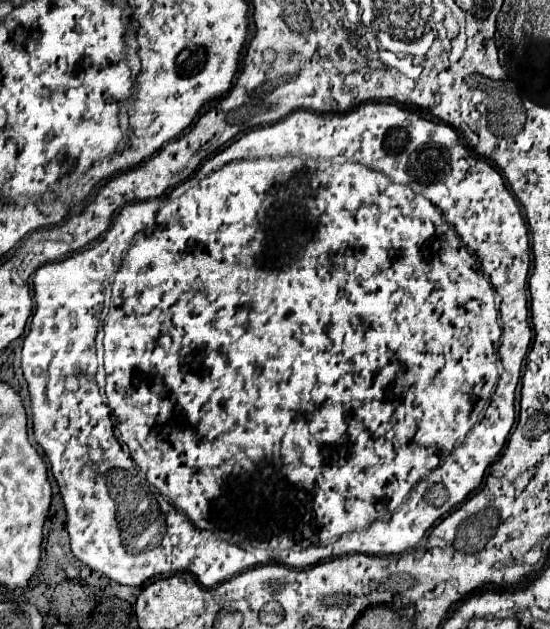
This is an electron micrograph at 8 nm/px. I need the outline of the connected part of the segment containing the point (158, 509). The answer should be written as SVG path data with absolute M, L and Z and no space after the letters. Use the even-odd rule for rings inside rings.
M363 102L363 104L359 104L359 106L355 106L355 108L351 108L351 110L349 110L349 112L345 112L345 114L317 114L317 112L309 112L309 110L295 110L295 112L291 112L291 114L289 114L289 116L285 116L285 118L283 118L283 120L279 120L279 122L275 122L275 124L271 124L271 126L265 126L265 128L257 128L257 130L250 130L250 131L249 131L249 132L246 132L246 133L244 133L244 134L243 134L243 135L242 135L242 136L241 136L241 138L239 138L239 139L238 139L238 140L237 140L237 141L235 141L235 142L233 142L233 143L232 143L232 144L231 144L231 145L230 145L230 146L229 146L229 147L227 147L227 148L225 148L225 149L224 149L224 150L222 150L222 151L220 151L220 152L219 152L219 153L217 153L217 154L216 154L216 155L215 155L215 156L214 156L214 157L213 157L213 158L211 158L211 160L207 160L207 161L205 161L205 162L204 162L204 163L203 163L203 164L202 164L202 166L201 166L201 167L200 167L200 168L199 168L199 169L198 169L198 170L197 170L197 171L196 171L196 177L198 177L198 179L199 179L199 180L198 180L198 182L197 182L197 183L196 183L196 184L195 184L195 186L191 186L191 188L189 188L189 190L187 190L187 191L186 191L186 192L185 192L185 193L184 193L184 194L182 194L182 195L181 195L181 196L179 196L179 198L175 198L175 200L171 200L171 202L167 202L167 204L165 204L165 206L163 206L163 208L161 208L161 210L159 210L159 212L157 212L157 208L159 208L159 202L157 202L157 200L145 200L145 202L131 202L131 204L125 204L125 206L123 206L123 208L121 208L121 210L119 210L119 214L117 214L117 216L115 216L115 218L113 218L113 222L111 222L111 228L109 228L109 230L107 230L107 232L105 232L105 236L103 236L103 238L101 238L101 240L99 240L99 242L95 242L95 244L93 244L93 246L91 246L91 248L87 248L87 250L81 250L81 252L77 252L77 254L73 254L73 256L69 256L69 258L65 258L65 260L61 260L61 262L49 262L49 264L43 264L43 266L41 266L41 268L39 268L39 270L37 270L37 272L35 272L35 278L33 278L33 288L35 288L35 302L37 302L37 310L35 310L35 316L33 316L33 322L31 322L31 332L29 332L29 336L27 336L27 338L25 338L25 344L23 344L23 354L21 354L21 368L23 368L23 376L25 376L25 380L27 380L27 386L29 386L29 396L31 396L31 418L33 418L33 430L35 430L35 440L37 440L37 444L39 444L39 446L41 446L41 448L43 448L43 452L45 452L45 456L47 456L47 460L49 460L49 462L51 462L51 472L53 472L53 476L55 476L55 480L57 480L57 484L59 484L59 490L61 490L61 496L63 496L63 502L65 502L65 510L67 510L67 530L69 530L69 536L71 536L71 550L73 550L73 554L75 554L75 556L77 556L77 558L79 558L79 560L81 560L81 562L83 562L83 564L87 564L87 566L89 566L89 568L91 568L91 570L95 570L95 572L101 572L101 574L105 574L105 576L107 576L107 578L111 578L111 580L115 580L115 582L119 582L119 584L125 584L125 586L143 586L143 584L145 584L145 582L147 582L147 580L151 580L151 578L155 578L155 576L163 576L163 574L169 574L169 572L179 572L179 570L187 570L187 572L191 572L191 574L195 574L195 576L197 576L197 578L199 578L199 582L201 582L201 584L203 584L203 586L205 586L205 588L213 588L213 586L217 586L217 584L219 584L219 582L225 582L225 580L227 580L227 578L231 578L231 576L235 576L235 574L239 574L239 572L243 572L243 570L247 570L247 568L253 568L253 566L261 566L261 564L281 564L281 566L286 566L286 567L289 567L289 568L309 568L309 566L315 566L315 564L317 564L317 560L319 560L319 562L323 562L323 560L329 560L329 558L339 558L339 556L347 556L347 554L371 554L371 556L377 556L377 554L379 554L379 556L389 556L389 554L403 554L403 552L405 552L405 550L409 550L409 548L413 548L413 546L417 546L417 544L419 544L419 540L421 540L421 538L423 538L423 536L425 536L425 532L427 532L427 530L429 530L429 528L431 528L431 526L433 526L433 524L435 524L435 522L437 522L437 520L439 520L439 518L441 518L441 516L445 516L445 514L447 514L447 512L449 512L449 510L451 510L451 508L455 508L455 506L457 506L457 504L459 504L459 502L463 502L463 500L465 500L465 498L467 498L467 496L469 496L469 494L471 494L471 492L473 492L473 490L475 490L475 488L479 488L479 484L481 484L481 482L483 482L483 476L485 476L485 472L487 472L487 468L489 468L489 466L491 466L491 464L493 464L493 462L495 462L495 460L497 460L497 458L499 458L499 454L501 454L501 450L503 450L503 446L501 446L501 444L505 444L505 440L507 440L507 434L509 434L509 430L511 430L511 426L513 426L513 422L515 422L515 404L513 404L513 402L515 402L515 388L517 388L517 382L519 382L519 379L520 379L520 372L521 372L521 364L523 364L523 358L525 358L525 354L527 354L527 350L529 350L529 342L531 342L531 328L529 328L529 320L527 320L527 318L529 318L529 312L527 312L527 293L528 293L528 290L527 290L527 281L528 281L528 275L529 275L529 268L530 268L530 264L531 264L531 251L530 251L530 246L529 246L529 238L527 238L527 226L525 226L525 222L523 222L523 216L521 216L521 210L519 210L519 206L517 206L517 202L515 202L515 198L513 198L513 194L511 194L511 192L509 192L509 190L507 190L507 186L505 186L505 182L503 182L503 178L501 178L501 174L499 174L499 172L497 172L497 170L495 170L495 168L493 168L493 166L491 166L491 164L489 164L489 162L485 162L485 160L481 160L481 158L473 158L473 156L471 156L471 152L469 152L469 150L465 150L465 146L463 146L463 144L461 144L461 142L459 142L459 136L457 136L457 132L455 132L455 130L453 130L453 128L451 128L451 126L447 126L447 124L443 124L443 122L431 122L431 120L425 120L425 118L421 118L421 116L417 116L417 114L415 114L415 112L409 112L409 110L405 110L405 108L401 108L401 106L397 106L397 104L389 104L389 102ZM494 291L495 291L495 292L496 292L496 293L498 293L498 294L499 294L499 295L501 295L501 298L503 298L503 302L501 302L501 320L502 320L502 326L501 326L501 327L500 327L500 326L499 326L499 324L498 324L498 322L497 322L497 317L498 317L498 314L497 314L497 313L498 313L498 310L497 310L497 308L496 308L496 306L495 306L495 302L494 302ZM101 315L106 315L106 316L105 316L105 318L104 318L104 320L103 320L103 325L102 325L102 326L100 326L100 328L99 328L99 331L98 331L98 334L97 334L97 326L99 326L99 316L101 316ZM95 336L97 336L97 337L96 337L96 355L97 355L97 361L98 361L98 363L99 363L99 367L98 367L98 370L97 370L97 373L96 373L96 376L95 376L95 364L91 364L91 362L89 362L89 360L87 360L87 350L95 350ZM497 350L499 350L499 354L501 354L501 362L503 362L503 370L505 370L505 372L503 372L503 374L501 374L501 378L499 378L499 370L498 370L498 369L497 369ZM75 362L79 362L79 364L81 364L81 370L79 370L79 384L81 384L81 386L79 386L79 390L77 390L77 392L67 392L67 390L65 390L65 378L67 378L67 376L69 376L69 374L71 374L71 372L73 372L73 364L75 364ZM487 402L489 402L489 408L487 408L487 412L485 412L485 418L483 418L483 420L481 420L481 422L479 422L479 424L475 424L475 422L477 422L477 418L479 418L479 412L481 412L481 408L483 408L483 406L485 406L485 404L487 404Z

